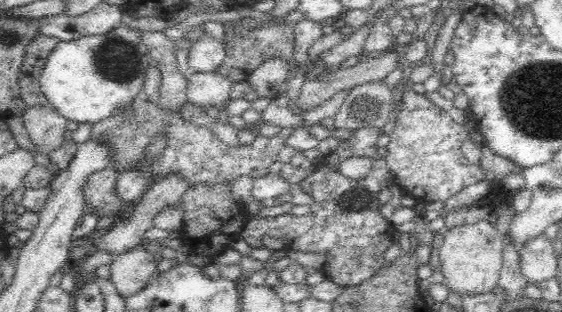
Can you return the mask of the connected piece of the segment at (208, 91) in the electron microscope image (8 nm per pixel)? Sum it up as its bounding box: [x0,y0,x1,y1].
[187,71,231,108]

